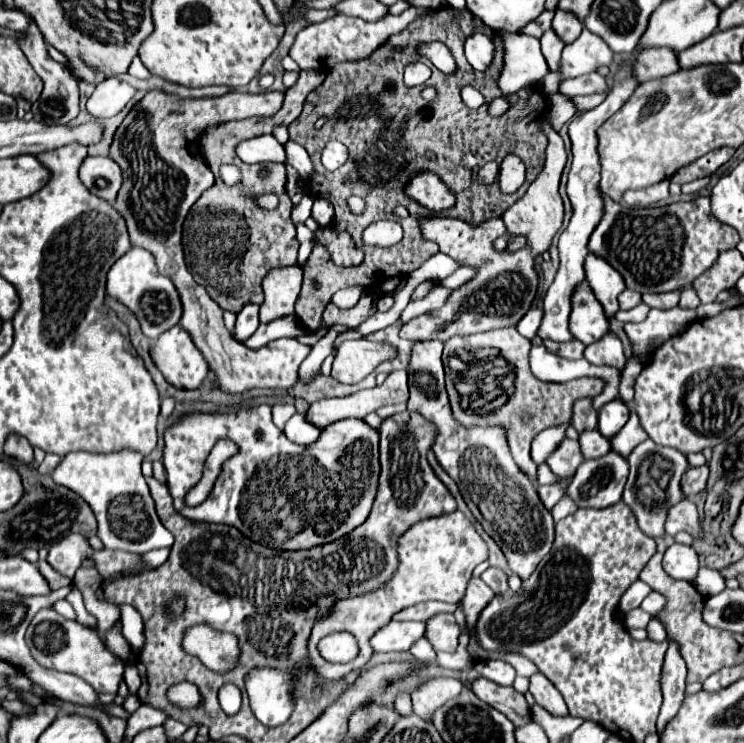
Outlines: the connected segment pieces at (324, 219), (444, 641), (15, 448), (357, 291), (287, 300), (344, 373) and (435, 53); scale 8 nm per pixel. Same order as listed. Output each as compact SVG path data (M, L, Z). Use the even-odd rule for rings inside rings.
M315 199L313 203L313 211L311 211L311 217L321 225L321 227L327 227L331 225L333 217L335 217L335 211L333 211L333 205L325 199Z
M439 613L427 621L427 641L433 645L435 651L455 653L459 645L461 627L455 623L451 613Z
M9 435L7 443L5 443L5 455L13 457L25 465L35 465L33 447L29 445L27 439L21 439L19 435Z
M355 287L355 289L342 289L337 291L331 301L341 309L348 309L357 305L361 296L362 289Z
M277 267L263 277L265 301L261 305L261 323L293 315L293 305L301 289L301 267Z
M367 339L341 343L333 361L331 377L339 383L359 383L375 367L396 355L396 350L387 343L378 345Z
M419 43L417 51L419 55L427 57L435 67L439 67L443 73L449 73L455 69L455 61L443 43Z

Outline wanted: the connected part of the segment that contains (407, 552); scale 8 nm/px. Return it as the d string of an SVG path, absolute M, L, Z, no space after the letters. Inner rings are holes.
M457 509L453 513L445 513L439 517L423 519L419 523L411 525L403 535L397 539L397 553L399 553L399 569L393 573L393 577L377 587L373 593L365 593L359 597L339 599L331 609L321 615L315 625L309 639L309 653L305 662L309 666L298 666L303 671L314 670L323 679L335 681L345 677L353 669L361 669L369 663L373 655L371 637L385 627L395 613L399 613L405 607L411 607L421 601L445 601L445 603L457 603L465 595L465 587L471 579L473 569L487 559L487 545L475 531L475 527L469 523L469 519ZM335 631L349 631L359 641L359 657L349 663L331 663L321 657L317 645L323 637L335 633Z

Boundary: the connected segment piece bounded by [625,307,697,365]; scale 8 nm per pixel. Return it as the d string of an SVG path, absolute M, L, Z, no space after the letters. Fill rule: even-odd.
M673 307L665 311L651 311L643 323L627 323L625 333L631 341L631 357L637 357L645 365L661 343L681 333L695 317L693 309Z

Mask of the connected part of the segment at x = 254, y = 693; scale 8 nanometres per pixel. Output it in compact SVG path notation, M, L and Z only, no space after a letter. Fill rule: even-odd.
M253 669L245 678L251 710L264 725L277 727L291 715L291 695L295 672Z

